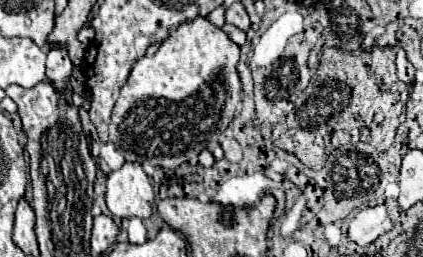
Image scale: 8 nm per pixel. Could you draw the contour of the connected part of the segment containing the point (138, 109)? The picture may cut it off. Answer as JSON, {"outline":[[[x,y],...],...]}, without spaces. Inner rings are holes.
{"outline":[[[196,17],[194,21],[182,23],[168,39],[162,41],[160,49],[152,57],[142,57],[136,61],[112,111],[110,141],[126,161],[150,163],[164,169],[176,169],[182,163],[196,163],[200,151],[212,143],[218,143],[236,115],[242,91],[236,71],[238,59],[240,47],[208,19]],[[216,81],[220,81],[220,91],[210,91],[210,85]]]}

